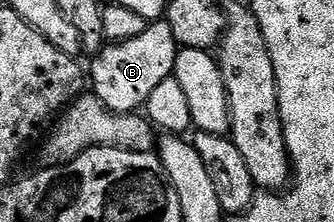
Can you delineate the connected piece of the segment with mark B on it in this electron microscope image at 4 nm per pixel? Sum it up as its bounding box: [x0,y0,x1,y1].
[87,22,179,112]

